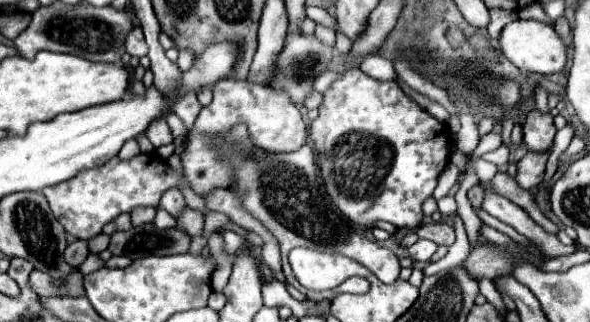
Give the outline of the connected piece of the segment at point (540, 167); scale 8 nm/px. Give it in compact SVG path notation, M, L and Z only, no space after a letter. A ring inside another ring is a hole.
M529 150L519 162L517 162L517 184L525 190L533 190L535 186L539 186L543 182L543 174L545 174L545 164L549 158L551 150L545 152L533 152Z

